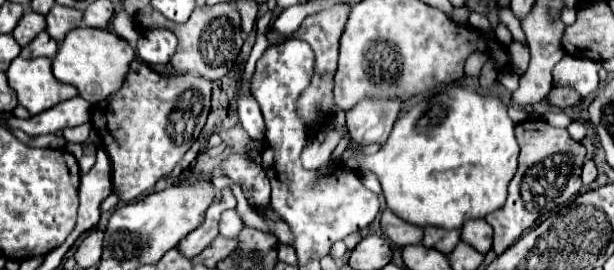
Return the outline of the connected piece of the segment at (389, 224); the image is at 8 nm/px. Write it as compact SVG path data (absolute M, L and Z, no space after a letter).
M390 210L382 212L380 224L382 224L382 232L384 232L384 234L390 238L390 242L392 242L394 246L398 246L398 248L410 246L410 244L420 244L420 242L422 242L422 236L424 236L422 228L404 222L404 220L398 218L396 214L392 214Z

